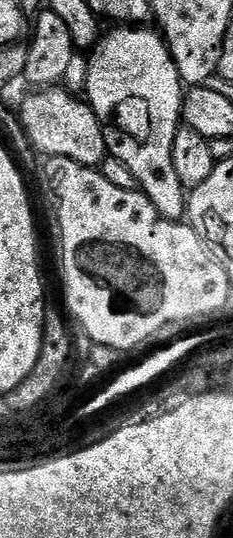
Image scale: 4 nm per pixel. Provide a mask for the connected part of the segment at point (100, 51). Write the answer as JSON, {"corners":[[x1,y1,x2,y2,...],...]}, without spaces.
{"corners":[[116,26,101,37,86,72,87,103,97,115,105,134,107,151,132,171,138,188,145,193,157,212,169,220,181,221,186,213,186,189,172,163,172,144,181,125,185,91,165,39,142,26]]}

